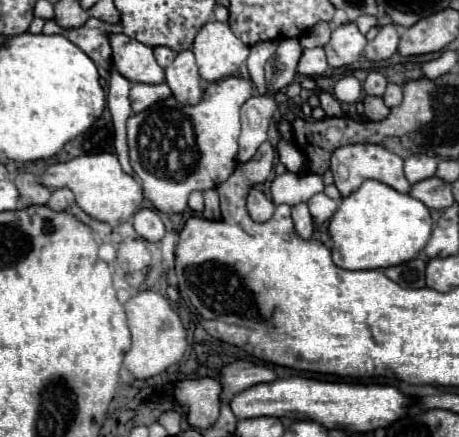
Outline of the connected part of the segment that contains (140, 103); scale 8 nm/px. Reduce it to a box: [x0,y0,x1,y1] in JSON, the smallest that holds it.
[131,84,171,112]

